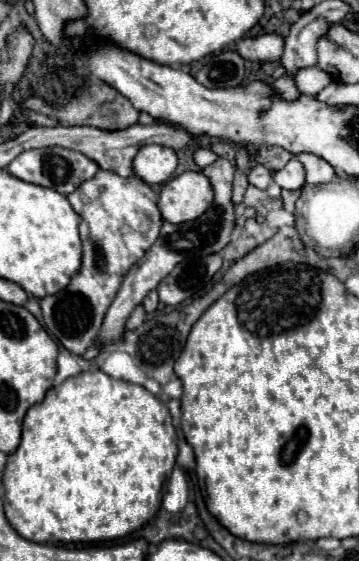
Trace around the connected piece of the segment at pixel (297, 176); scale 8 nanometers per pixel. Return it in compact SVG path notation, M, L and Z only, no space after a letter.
M290 160L282 170L274 174L274 182L284 190L298 190L304 186L304 166L298 160Z

